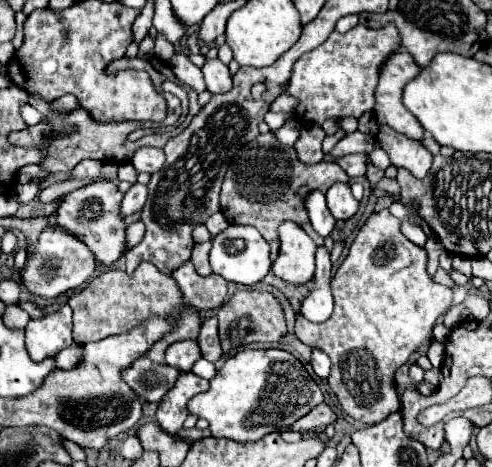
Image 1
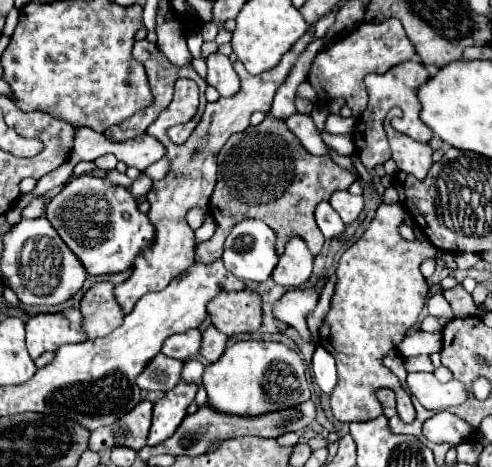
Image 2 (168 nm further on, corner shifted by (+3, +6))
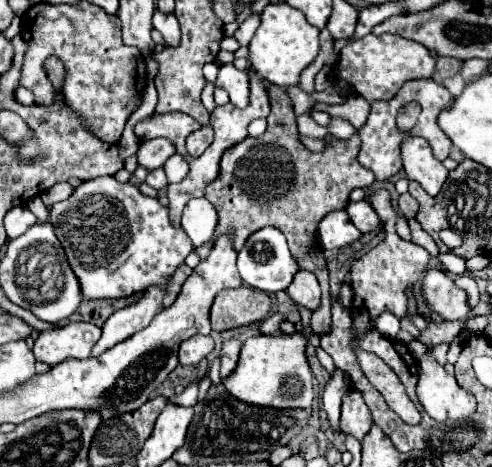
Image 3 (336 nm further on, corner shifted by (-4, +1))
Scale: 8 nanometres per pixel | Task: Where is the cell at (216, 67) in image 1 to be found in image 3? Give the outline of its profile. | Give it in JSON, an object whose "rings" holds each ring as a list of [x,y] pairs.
{"rings":[[[232,63],[220,65],[218,71],[218,79],[216,79],[216,87],[222,87],[228,91],[230,95],[230,103],[234,103],[236,107],[246,107],[248,105],[248,75],[246,71],[236,69]]]}

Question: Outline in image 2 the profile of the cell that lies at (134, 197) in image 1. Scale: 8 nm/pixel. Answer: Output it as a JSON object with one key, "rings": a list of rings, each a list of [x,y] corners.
{"rings":[[[141,172],[141,176],[133,182],[133,186],[131,186],[129,190],[131,190],[131,194],[133,194],[135,198],[141,198],[141,196],[145,196],[145,194],[151,190],[151,184],[153,184],[153,180],[151,180],[147,174]]]}

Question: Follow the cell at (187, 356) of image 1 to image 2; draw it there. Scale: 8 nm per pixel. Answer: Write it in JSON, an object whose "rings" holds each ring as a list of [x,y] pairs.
{"rings":[[[187,330],[181,334],[173,334],[163,344],[163,354],[175,360],[189,360],[201,348],[201,330]]]}

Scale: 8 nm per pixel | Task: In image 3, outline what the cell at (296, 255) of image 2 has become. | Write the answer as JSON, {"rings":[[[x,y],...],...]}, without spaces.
{"rings":[[[298,269],[292,283],[288,285],[286,293],[290,295],[292,301],[296,301],[298,305],[314,311],[320,305],[320,287],[318,287],[318,279],[312,271],[306,269]]]}

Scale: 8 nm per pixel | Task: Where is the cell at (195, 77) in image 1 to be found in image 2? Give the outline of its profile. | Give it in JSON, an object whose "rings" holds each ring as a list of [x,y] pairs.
{"rings":[[[167,16],[163,24],[155,26],[157,34],[157,48],[177,66],[185,66],[191,58],[189,48],[185,44],[183,30],[179,28],[179,22],[173,20],[173,16]]]}

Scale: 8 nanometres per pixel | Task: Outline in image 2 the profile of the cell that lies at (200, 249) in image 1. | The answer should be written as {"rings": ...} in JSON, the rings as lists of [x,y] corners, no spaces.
{"rings":[[[267,116],[259,126],[233,134],[217,154],[217,186],[209,200],[209,212],[217,220],[217,230],[209,242],[195,248],[195,262],[209,264],[223,254],[223,242],[233,226],[245,218],[263,220],[277,234],[277,252],[285,252],[289,238],[299,236],[317,256],[323,246],[323,234],[313,220],[319,202],[329,200],[333,192],[347,190],[357,174],[339,168],[329,156],[309,154],[297,136],[285,126],[283,120]]]}

